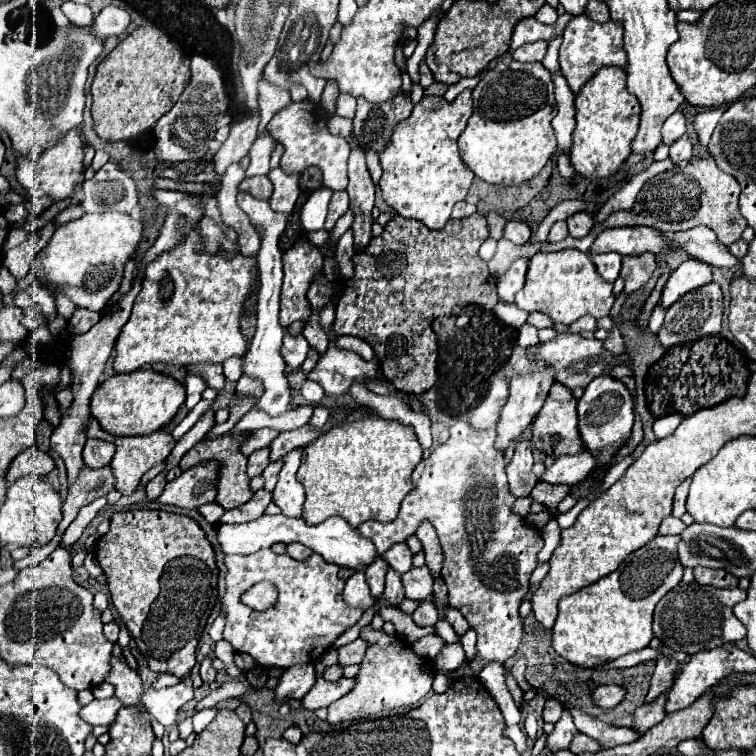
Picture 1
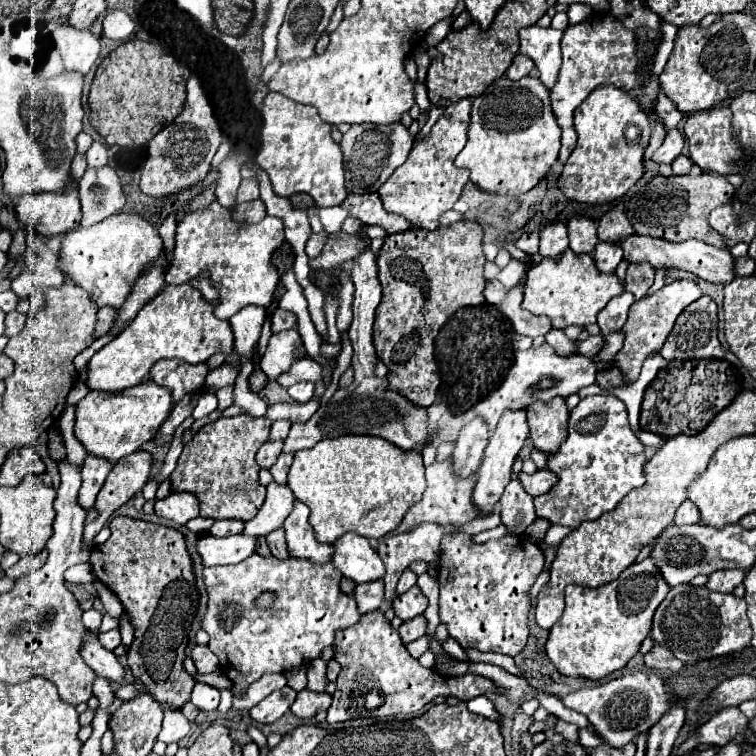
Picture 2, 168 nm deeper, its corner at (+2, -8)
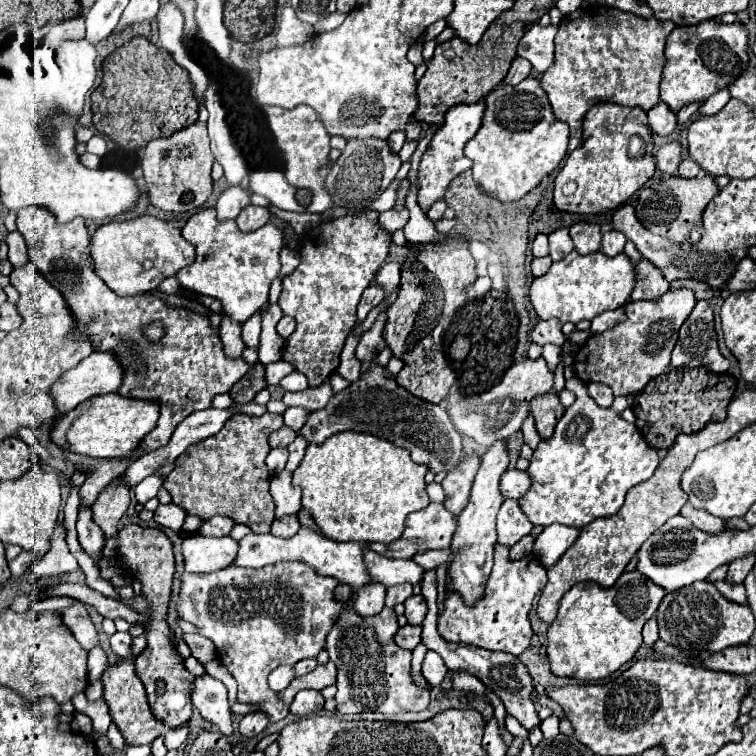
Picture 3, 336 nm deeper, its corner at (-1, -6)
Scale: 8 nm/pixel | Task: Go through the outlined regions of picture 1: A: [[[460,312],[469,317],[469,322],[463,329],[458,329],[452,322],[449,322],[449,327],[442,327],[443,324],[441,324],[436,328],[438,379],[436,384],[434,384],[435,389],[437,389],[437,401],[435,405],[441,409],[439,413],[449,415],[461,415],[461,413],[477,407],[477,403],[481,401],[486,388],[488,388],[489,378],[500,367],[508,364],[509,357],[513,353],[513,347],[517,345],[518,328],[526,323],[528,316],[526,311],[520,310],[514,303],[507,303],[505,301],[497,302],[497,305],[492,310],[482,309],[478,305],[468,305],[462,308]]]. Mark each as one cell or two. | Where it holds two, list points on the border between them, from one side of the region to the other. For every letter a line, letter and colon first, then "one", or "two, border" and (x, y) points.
A: two, border (492, 310), (501, 320), (517, 328)

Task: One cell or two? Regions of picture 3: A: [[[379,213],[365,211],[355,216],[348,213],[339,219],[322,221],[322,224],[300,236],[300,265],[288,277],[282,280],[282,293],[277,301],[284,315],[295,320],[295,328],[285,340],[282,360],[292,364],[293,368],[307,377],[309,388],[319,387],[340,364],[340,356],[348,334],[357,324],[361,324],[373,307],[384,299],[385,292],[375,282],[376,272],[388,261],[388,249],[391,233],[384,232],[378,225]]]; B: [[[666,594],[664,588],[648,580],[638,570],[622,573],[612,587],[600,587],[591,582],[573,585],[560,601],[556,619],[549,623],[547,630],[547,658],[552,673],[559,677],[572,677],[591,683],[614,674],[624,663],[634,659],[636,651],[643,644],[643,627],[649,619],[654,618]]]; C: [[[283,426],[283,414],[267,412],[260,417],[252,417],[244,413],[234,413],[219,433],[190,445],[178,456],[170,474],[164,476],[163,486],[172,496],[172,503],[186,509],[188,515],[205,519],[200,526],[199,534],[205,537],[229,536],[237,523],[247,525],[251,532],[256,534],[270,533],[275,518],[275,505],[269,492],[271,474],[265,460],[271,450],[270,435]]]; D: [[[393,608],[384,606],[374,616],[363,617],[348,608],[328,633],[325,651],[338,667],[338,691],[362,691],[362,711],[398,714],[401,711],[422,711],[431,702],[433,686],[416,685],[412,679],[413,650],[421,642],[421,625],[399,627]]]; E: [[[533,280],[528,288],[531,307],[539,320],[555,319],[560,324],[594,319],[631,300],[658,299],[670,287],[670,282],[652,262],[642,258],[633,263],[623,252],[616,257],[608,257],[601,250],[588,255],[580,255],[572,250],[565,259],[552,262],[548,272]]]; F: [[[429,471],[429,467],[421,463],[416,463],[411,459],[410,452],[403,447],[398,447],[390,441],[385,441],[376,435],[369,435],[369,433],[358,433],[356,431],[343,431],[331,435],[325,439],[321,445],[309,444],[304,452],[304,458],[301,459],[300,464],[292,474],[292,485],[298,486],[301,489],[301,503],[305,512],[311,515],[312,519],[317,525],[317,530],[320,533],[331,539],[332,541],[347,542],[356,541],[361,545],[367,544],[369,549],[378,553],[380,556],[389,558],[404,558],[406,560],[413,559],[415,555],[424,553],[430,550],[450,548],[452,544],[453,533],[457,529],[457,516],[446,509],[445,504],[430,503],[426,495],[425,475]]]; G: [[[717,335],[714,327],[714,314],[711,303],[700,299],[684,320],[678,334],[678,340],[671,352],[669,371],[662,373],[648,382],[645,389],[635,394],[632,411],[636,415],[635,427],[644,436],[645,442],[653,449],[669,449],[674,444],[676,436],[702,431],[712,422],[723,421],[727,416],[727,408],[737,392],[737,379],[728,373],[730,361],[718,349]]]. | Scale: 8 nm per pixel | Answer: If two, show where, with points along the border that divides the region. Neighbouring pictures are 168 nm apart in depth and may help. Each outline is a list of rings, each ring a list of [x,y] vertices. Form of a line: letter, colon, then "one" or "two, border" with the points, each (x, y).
A: two, border (374, 282), (361, 293), (356, 305), (357, 323)
B: one
C: two, border (205, 520), (216, 514), (222, 514), (229, 516), (236, 523)
D: two, border (399, 627), (393, 640), (402, 648), (410, 650)
E: two, border (635, 263), (634, 284), (629, 295), (631, 299)
F: two, border (430, 503), (406, 516), (406, 521), (397, 539), (387, 543), (374, 541), (367, 544)
G: two, border (671, 368), (704, 366), (712, 372), (727, 372)

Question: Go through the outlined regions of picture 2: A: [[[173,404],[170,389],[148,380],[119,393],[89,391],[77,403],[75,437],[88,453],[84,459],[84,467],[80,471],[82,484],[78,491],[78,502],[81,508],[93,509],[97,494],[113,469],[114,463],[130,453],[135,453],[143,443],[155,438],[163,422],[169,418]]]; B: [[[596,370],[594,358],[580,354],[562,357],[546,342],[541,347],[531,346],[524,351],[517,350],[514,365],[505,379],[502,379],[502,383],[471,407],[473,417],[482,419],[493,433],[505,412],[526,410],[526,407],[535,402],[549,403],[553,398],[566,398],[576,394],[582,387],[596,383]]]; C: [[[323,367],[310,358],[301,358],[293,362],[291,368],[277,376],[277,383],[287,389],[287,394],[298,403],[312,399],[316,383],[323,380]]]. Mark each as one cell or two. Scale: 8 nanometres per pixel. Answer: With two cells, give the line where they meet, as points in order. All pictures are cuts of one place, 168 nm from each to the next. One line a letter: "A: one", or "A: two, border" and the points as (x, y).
A: two, border (88, 454), (101, 456), (113, 464)
B: one
C: two, border (315, 384), (301, 380), (294, 382), (286, 388)

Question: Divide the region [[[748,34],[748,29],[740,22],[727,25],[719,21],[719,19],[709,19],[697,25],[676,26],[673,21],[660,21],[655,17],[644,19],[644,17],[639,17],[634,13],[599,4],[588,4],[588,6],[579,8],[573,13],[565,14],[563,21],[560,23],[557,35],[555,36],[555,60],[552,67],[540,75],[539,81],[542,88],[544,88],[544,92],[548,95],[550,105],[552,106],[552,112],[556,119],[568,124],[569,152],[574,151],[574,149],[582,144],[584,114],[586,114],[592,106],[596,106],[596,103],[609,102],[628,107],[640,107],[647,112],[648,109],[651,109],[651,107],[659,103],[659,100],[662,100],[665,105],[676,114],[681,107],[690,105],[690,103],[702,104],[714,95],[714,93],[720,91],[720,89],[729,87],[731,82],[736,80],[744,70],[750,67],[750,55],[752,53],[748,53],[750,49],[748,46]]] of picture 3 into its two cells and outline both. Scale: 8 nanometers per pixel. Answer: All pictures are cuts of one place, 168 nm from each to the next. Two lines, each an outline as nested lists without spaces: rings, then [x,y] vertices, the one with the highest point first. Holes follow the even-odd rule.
[[[588,4],[588,6],[579,8],[573,13],[565,14],[563,21],[560,23],[557,35],[555,36],[555,60],[552,67],[540,75],[539,81],[542,88],[544,88],[544,92],[548,95],[550,105],[552,106],[552,112],[554,113],[556,119],[568,124],[569,152],[574,151],[574,149],[582,144],[584,114],[586,114],[592,106],[596,106],[596,103],[609,102],[628,107],[640,107],[646,112],[648,109],[651,109],[651,107],[654,107],[654,105],[659,103],[659,86],[662,71],[664,70],[664,65],[666,64],[666,56],[664,55],[666,39],[668,35],[676,29],[676,27],[677,26],[673,21],[660,21],[655,17],[644,19],[644,17],[639,17],[634,13],[599,4]]]
[[[709,19],[697,25],[677,26],[666,39],[666,64],[661,75],[659,100],[676,112],[690,103],[702,104],[714,93],[729,87],[744,70],[749,68],[748,29],[735,22],[730,25],[719,19]]]

